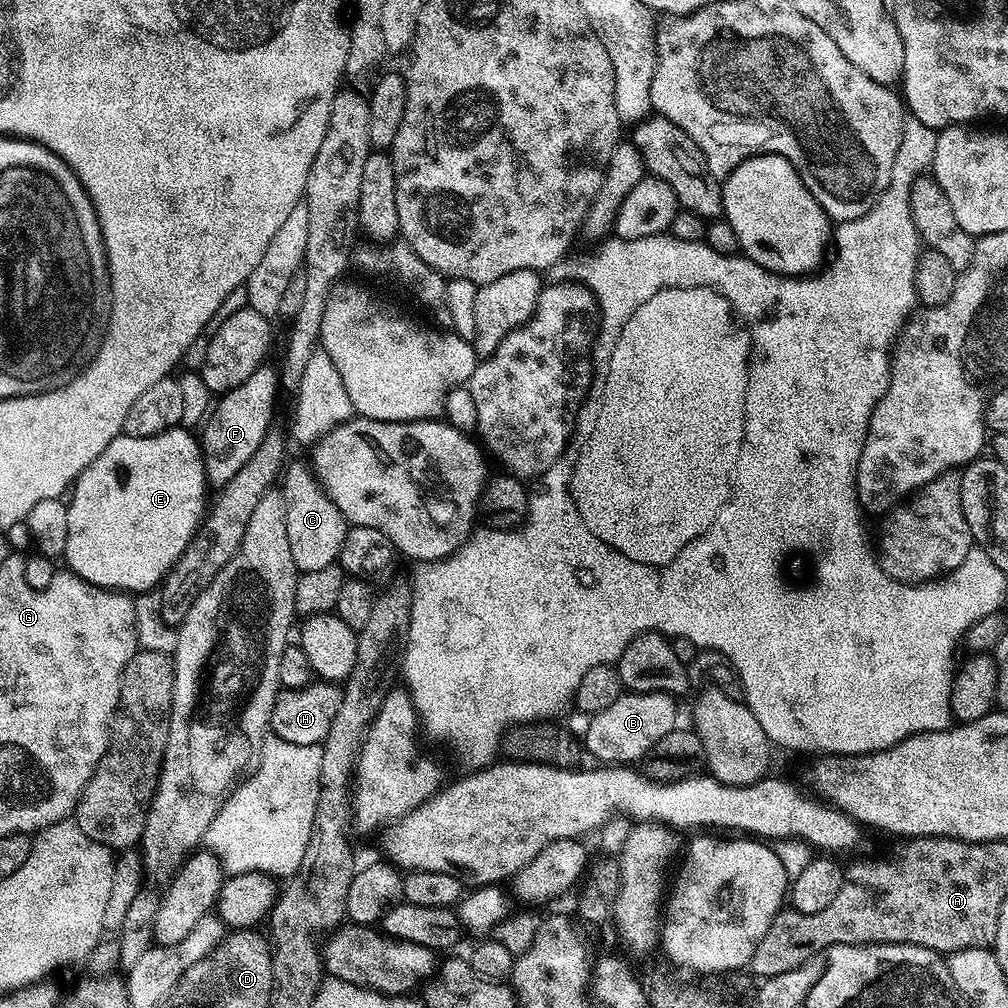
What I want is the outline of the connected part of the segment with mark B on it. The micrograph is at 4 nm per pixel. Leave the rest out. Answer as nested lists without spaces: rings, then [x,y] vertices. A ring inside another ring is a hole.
[[[625,691],[606,710],[591,713],[588,729],[582,736],[582,748],[593,756],[593,761],[604,766],[632,766],[644,755],[651,753],[657,744],[677,727],[677,701],[664,692]]]

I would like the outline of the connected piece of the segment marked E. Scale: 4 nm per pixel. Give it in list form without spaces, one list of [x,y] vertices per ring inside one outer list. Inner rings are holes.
[[[177,426],[154,434],[152,437],[134,438],[123,434],[115,436],[110,442],[110,446],[106,446],[106,450],[102,450],[102,454],[98,454],[98,458],[94,458],[94,462],[90,462],[90,466],[86,466],[86,470],[82,470],[82,474],[75,480],[74,487],[71,489],[70,497],[72,496],[72,500],[67,501],[68,537],[66,538],[63,559],[68,560],[67,567],[73,576],[81,576],[86,583],[93,584],[96,588],[106,588],[125,594],[148,594],[163,581],[164,577],[168,575],[168,571],[176,565],[178,558],[184,553],[186,546],[190,546],[190,542],[196,537],[200,525],[204,523],[206,509],[210,504],[210,495],[208,496],[210,485],[208,472],[204,468],[202,444],[197,437],[195,440],[188,432],[191,431],[187,427]]]

